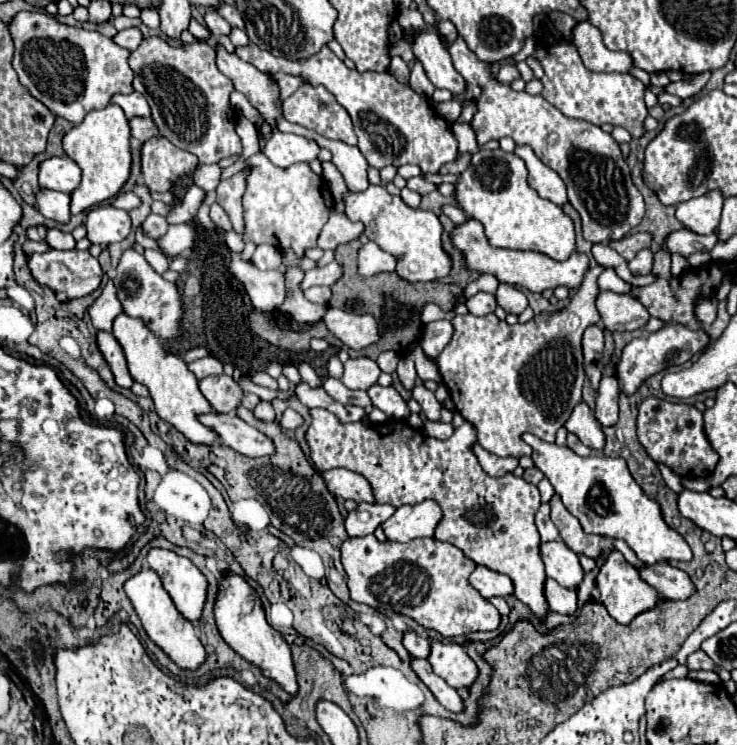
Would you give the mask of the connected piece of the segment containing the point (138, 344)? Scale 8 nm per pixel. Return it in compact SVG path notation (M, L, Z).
M120 313L114 321L114 337L124 349L124 355L128 359L128 369L130 369L130 375L134 377L134 381L144 383L148 387L150 397L152 397L154 407L156 407L156 413L164 421L174 425L190 443L208 445L208 447L214 445L218 439L216 431L202 425L198 421L198 415L216 413L216 411L204 399L202 391L198 389L198 379L196 379L196 375L192 375L188 371L186 363L180 357L166 353L162 343L152 335L152 331L146 329L146 325L140 319L132 319L124 313Z

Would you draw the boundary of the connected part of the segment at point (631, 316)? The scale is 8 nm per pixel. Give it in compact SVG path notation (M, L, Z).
M600 291L596 299L602 323L608 331L634 331L642 329L650 313L648 309L632 295L620 295L612 291Z

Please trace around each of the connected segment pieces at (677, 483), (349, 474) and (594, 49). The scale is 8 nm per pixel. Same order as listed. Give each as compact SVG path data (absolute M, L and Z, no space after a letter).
M658 465L658 467L660 467L660 471L662 471L662 477L664 477L666 485L668 485L672 491L676 491L676 493L684 491L684 487L682 487L682 479L680 479L672 469L668 469L666 465Z
M330 469L330 471L322 473L322 477L328 485L328 491L340 499L354 499L356 503L362 503L362 501L376 503L370 483L354 471Z
M579 22L574 27L572 43L578 47L578 53L590 71L628 73L634 67L632 57L626 51L606 49L600 31L592 23Z

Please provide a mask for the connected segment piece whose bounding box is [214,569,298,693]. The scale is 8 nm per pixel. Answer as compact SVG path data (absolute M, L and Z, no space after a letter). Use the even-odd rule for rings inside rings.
M230 569L222 571L222 577L220 577L220 591L214 601L214 619L216 619L218 631L224 637L224 641L238 655L242 655L246 661L258 665L264 671L264 675L270 677L272 681L276 681L284 691L288 691L288 693L298 691L290 645L286 643L282 633L278 633L274 627L268 625L266 613L262 609L262 601L254 593L254 589L248 585L248 581Z

